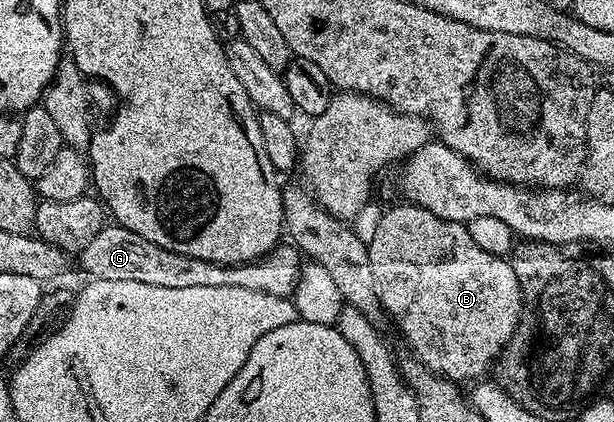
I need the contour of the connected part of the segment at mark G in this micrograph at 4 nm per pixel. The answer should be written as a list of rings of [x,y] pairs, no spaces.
[[[104,225],[82,251],[77,252],[78,263],[87,271],[90,279],[104,281],[140,281],[140,285],[160,285],[160,289],[193,289],[199,285],[232,285],[240,289],[256,289],[270,293],[272,297],[291,298],[298,286],[304,263],[301,251],[294,244],[282,243],[269,251],[263,259],[254,263],[242,263],[238,267],[225,267],[196,257],[184,257],[184,253],[172,253],[152,241],[144,241],[140,233],[117,225]]]

